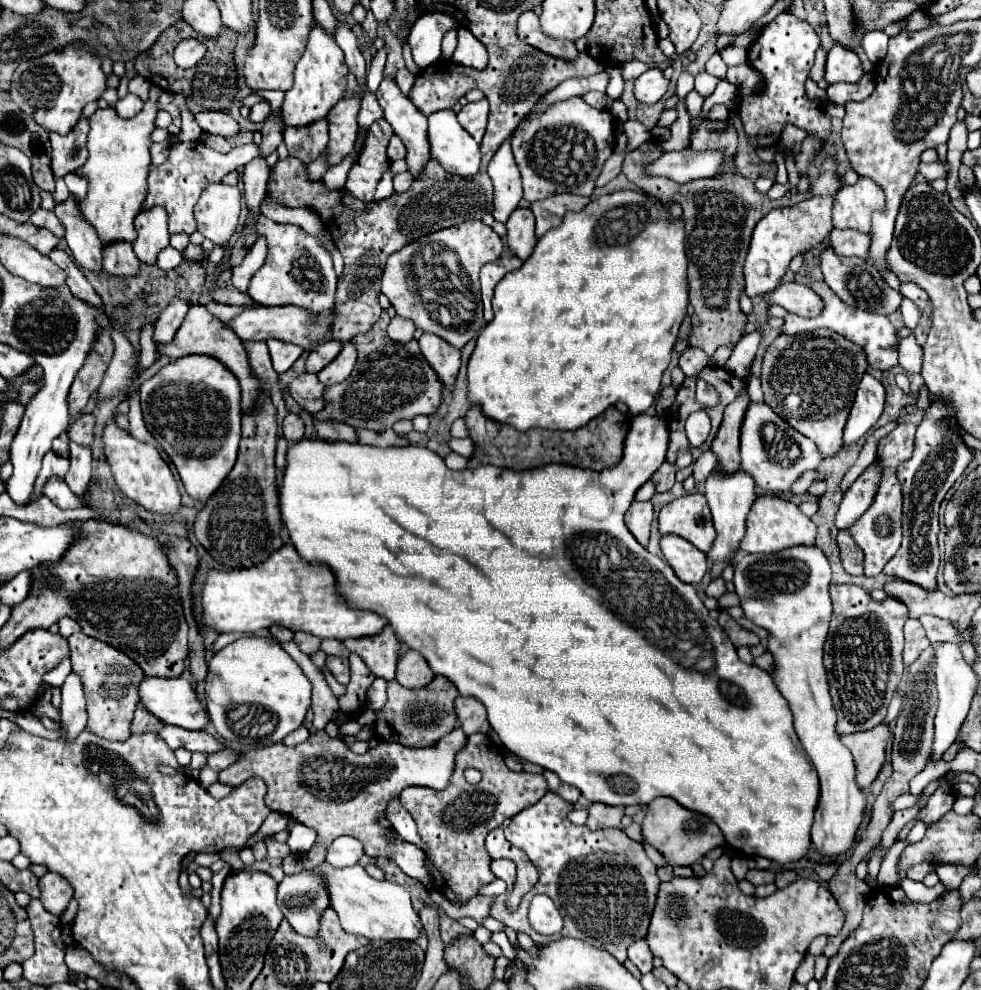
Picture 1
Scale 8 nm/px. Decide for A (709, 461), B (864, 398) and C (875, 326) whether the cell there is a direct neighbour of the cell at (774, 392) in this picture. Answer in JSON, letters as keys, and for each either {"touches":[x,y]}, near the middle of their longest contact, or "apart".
{"A":"apart","B":{"touches":[852,404]},"C":{"touches":[836,334]}}

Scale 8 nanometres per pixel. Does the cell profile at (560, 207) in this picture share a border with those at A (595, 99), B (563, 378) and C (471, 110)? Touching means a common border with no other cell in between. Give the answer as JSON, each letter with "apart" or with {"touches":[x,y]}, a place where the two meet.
{"A":"apart","B":{"touches":[562,219]},"C":"apart"}

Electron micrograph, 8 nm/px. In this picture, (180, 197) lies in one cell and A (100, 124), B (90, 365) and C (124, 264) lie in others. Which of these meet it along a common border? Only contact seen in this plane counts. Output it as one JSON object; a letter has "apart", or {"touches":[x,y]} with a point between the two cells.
{"A":{"touches":[147,186]},"B":"apart","C":"apart"}

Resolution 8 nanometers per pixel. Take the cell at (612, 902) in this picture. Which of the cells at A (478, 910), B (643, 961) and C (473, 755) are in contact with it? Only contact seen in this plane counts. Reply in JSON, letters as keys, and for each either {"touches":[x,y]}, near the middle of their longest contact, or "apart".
{"A":{"touches":[489,907]},"B":{"touches":[632,943]},"C":{"touches":[530,805]}}

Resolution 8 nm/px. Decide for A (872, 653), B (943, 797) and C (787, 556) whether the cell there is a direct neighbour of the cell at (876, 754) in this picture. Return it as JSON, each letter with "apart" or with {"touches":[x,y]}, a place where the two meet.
{"A":{"touches":[863,730]},"B":"apart","C":{"touches":[854,761]}}

